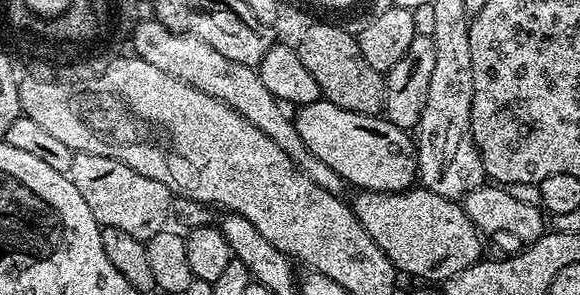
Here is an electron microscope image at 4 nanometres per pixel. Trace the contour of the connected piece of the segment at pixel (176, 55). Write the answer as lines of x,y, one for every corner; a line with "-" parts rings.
156,18
148,19
142,19
131,35
132,51
140,60
151,62
151,66
158,70
195,86
195,90
203,90
203,94
221,100
238,114
245,116
251,126
259,126
259,130
263,130
263,134
267,134
267,138
271,138
271,142
275,142
275,146
279,146
279,150
290,156
305,176
315,182
315,186
323,186
323,190
336,196
341,196
343,190
346,191
347,185
341,176
335,174
335,170
331,170
327,162
319,162
319,158
315,158
315,154
307,150
303,138
299,138
297,125
290,113
288,116
281,101
274,98
267,86
263,86
263,78
257,68
243,66
243,62
231,62
231,58
223,58
223,54
219,54
215,46
207,46
207,42
194,36
173,32

